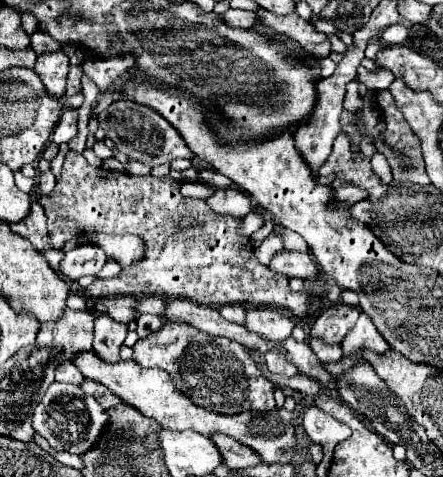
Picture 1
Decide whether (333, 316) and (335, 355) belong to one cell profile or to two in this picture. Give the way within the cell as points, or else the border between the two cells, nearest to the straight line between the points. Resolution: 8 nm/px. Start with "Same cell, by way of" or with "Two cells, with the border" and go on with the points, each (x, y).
Two cells, with the border (310, 344), (313, 340), (320, 340), (324, 343), (327, 343), (328, 345), (341, 344)

